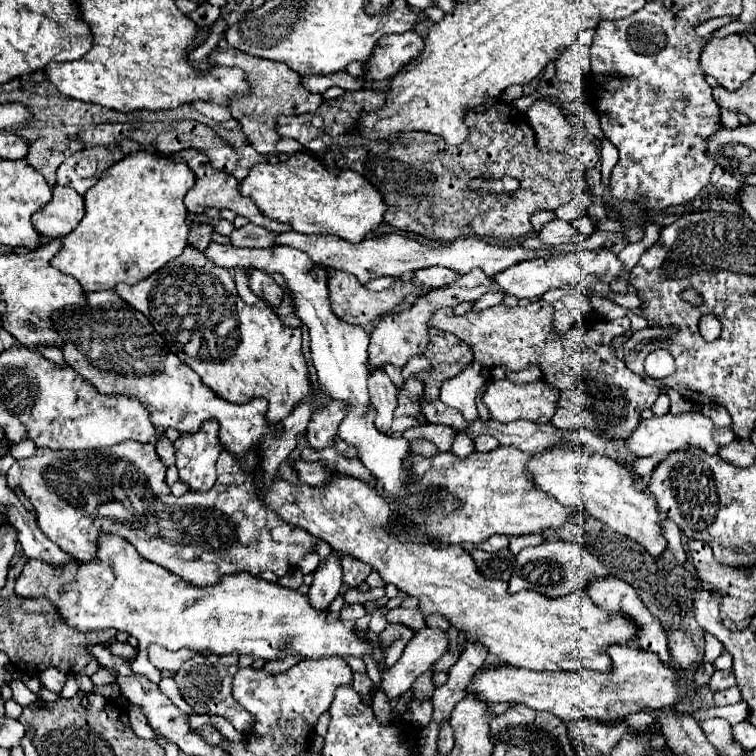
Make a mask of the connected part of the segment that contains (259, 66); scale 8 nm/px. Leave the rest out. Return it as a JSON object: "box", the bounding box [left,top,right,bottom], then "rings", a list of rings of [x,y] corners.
{"box":[209,48,323,158],"rings":[[[215,48],[213,54],[209,56],[209,60],[211,60],[211,64],[237,66],[247,72],[251,90],[245,96],[233,100],[229,104],[229,110],[231,110],[233,118],[239,120],[247,140],[263,156],[277,156],[279,158],[279,152],[277,152],[277,142],[281,140],[281,136],[277,134],[279,116],[297,116],[303,112],[315,112],[323,104],[323,96],[305,90],[303,78],[299,74],[295,74],[285,62],[255,58],[251,54],[243,54],[241,50],[235,50],[235,48],[227,50],[227,52]]]}

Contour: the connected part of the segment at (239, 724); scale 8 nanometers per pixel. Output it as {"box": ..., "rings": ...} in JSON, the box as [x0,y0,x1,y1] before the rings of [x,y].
{"box":[175,654,255,734],"rings":[[[229,654],[229,656],[193,656],[189,658],[177,672],[175,672],[175,682],[179,686],[179,692],[183,696],[183,700],[197,712],[197,714],[209,714],[209,716],[223,716],[227,718],[235,730],[239,730],[241,734],[249,732],[255,718],[243,710],[243,706],[239,706],[239,702],[235,702],[233,694],[231,694],[231,684],[233,684],[233,676],[237,672],[237,654]]]}

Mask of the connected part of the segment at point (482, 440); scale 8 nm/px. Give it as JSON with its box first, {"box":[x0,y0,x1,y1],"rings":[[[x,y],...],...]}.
{"box":[475,434,499,452],"rings":[[[479,434],[479,438],[475,438],[475,450],[477,452],[487,452],[497,448],[499,442],[495,442],[495,438],[491,438],[489,434]]]}

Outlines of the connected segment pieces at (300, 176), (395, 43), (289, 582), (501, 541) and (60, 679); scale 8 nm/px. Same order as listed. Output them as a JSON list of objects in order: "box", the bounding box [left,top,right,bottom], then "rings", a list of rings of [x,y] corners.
[{"box":[239,152,389,244],"rings":[[[297,152],[285,162],[255,164],[249,170],[249,176],[241,182],[239,190],[243,196],[249,196],[265,216],[289,224],[295,232],[333,234],[353,244],[361,242],[369,232],[377,232],[377,228],[383,224],[385,212],[389,210],[387,202],[381,198],[381,192],[371,182],[367,182],[361,174],[357,174],[355,170],[341,170],[341,168],[329,170],[321,160],[309,156],[307,152]]]},{"box":[367,30,423,80],"rings":[[[411,30],[403,34],[385,34],[367,62],[367,80],[383,80],[395,76],[407,62],[415,60],[423,50],[423,38]]]},{"box":[279,570,303,588],"rings":[[[291,570],[291,572],[287,572],[285,576],[281,576],[279,578],[279,584],[281,586],[285,586],[285,588],[299,588],[301,584],[303,584],[303,574],[301,574],[301,570]]]},{"box":[477,536,507,552],"rings":[[[491,536],[491,538],[487,538],[485,542],[481,542],[477,548],[479,550],[485,550],[485,552],[497,552],[497,550],[501,550],[501,548],[507,548],[507,536]]]},{"box":[39,668,67,694],"rings":[[[47,668],[47,670],[39,676],[39,680],[41,680],[41,684],[43,684],[47,690],[51,690],[51,692],[55,692],[55,694],[61,694],[61,688],[65,686],[67,674],[63,674],[61,670],[55,670],[55,668]]]}]

